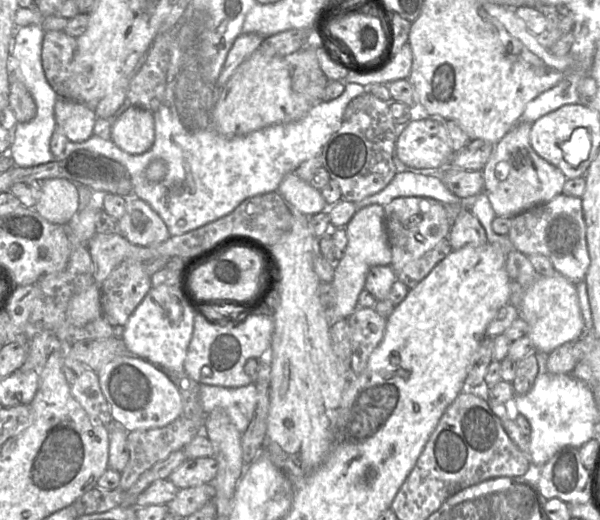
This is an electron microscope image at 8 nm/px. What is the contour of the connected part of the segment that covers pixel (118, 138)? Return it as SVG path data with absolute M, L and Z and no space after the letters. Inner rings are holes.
M129 106L114 118L111 140L127 153L142 154L146 152L154 142L153 113Z

